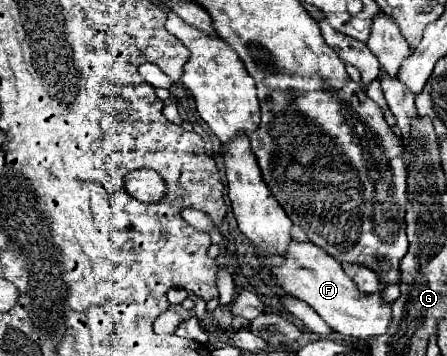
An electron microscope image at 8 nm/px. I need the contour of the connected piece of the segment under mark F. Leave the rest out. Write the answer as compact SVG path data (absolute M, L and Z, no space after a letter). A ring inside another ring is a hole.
M291 240L285 262L281 266L265 264L265 268L275 278L279 288L283 288L289 296L309 304L329 324L333 332L369 340L373 336L381 336L381 332L385 332L391 322L391 304L385 304L381 300L381 294L361 294L353 280L349 280L349 276L343 272L341 264L323 248L311 242Z

